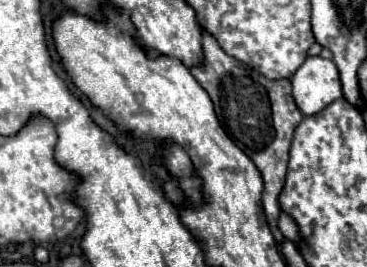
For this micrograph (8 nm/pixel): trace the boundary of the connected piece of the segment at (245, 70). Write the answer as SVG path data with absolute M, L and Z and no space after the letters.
M203 30L203 60L191 66L191 74L195 80L207 90L209 98L213 100L217 118L229 138L255 162L257 170L263 176L263 210L267 214L271 232L277 242L281 242L283 234L277 228L277 214L279 202L277 196L285 182L287 160L289 160L289 144L293 138L295 126L303 120L303 114L295 106L291 96L291 82L289 80L271 80L261 76L255 68L231 58L221 46L215 42L211 34Z

